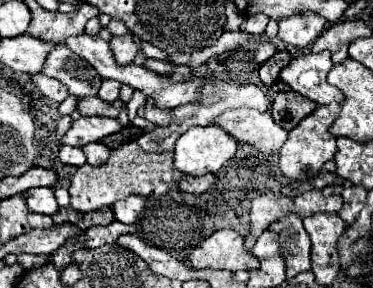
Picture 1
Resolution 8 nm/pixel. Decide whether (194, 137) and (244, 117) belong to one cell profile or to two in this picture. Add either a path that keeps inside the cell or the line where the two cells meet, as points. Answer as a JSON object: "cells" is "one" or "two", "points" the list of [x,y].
{"cells":"two","points":[[212,125],[221,126],[221,128],[223,128],[223,130],[226,130],[232,137],[234,137],[234,139],[236,139],[238,143]]}

